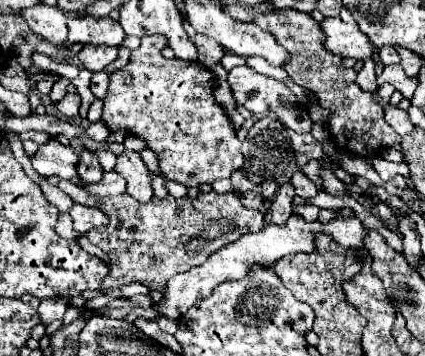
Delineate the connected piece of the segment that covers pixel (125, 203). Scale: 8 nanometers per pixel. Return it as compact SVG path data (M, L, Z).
M214 190L198 194L194 200L188 196L182 200L154 196L148 204L136 204L128 194L112 196L102 200L100 210L108 216L108 226L86 236L110 256L110 274L104 278L102 290L140 282L150 290L164 292L170 276L186 272L194 264L194 256L208 256L208 240L212 240L212 252L216 252L246 232L258 232L264 226L262 212L242 208L234 194L216 194Z

